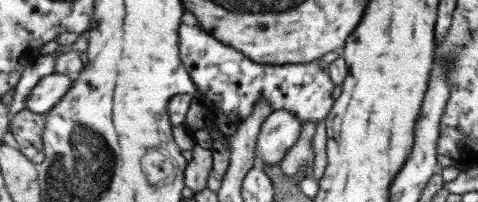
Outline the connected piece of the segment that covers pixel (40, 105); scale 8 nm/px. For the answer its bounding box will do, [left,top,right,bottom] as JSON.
[26,72,74,115]

